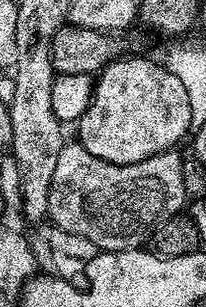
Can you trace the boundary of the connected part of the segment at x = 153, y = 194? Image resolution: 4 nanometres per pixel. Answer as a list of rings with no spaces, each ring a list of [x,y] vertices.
[[[77,141],[67,142],[60,149],[60,158],[56,161],[56,170],[52,172],[52,189],[48,197],[48,219],[54,222],[53,226],[59,231],[67,231],[68,233],[76,233],[76,237],[88,237],[88,241],[95,243],[102,251],[128,251],[138,249],[143,246],[139,239],[130,239],[130,207],[134,207],[134,203],[142,203],[142,215],[158,215],[158,219],[162,222],[165,220],[162,215],[177,215],[183,210],[184,204],[187,202],[188,196],[185,191],[185,178],[182,176],[183,156],[177,150],[170,151],[170,175],[166,175],[166,151],[160,153],[151,159],[140,161],[142,167],[134,167],[133,165],[112,165],[108,161],[100,161],[100,157],[92,157],[92,153],[88,153],[88,149],[84,149],[82,144]]]

